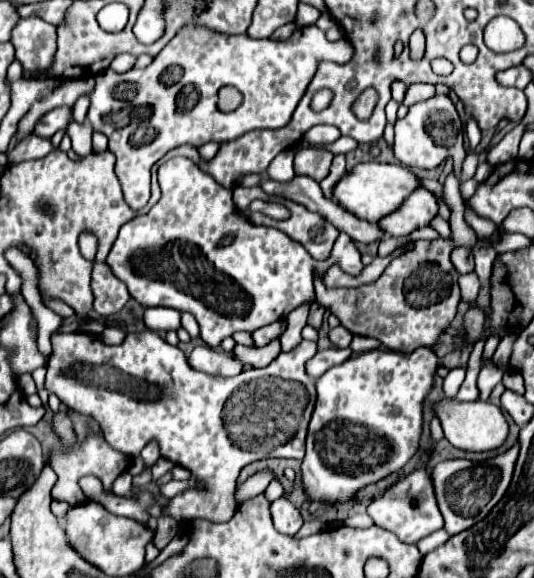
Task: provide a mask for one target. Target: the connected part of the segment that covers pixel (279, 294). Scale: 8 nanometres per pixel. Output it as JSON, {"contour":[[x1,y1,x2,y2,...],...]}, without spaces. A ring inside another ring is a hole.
{"contour":[[174,157,162,163,158,169,158,183,162,189,160,201,146,215,138,215,120,227,106,263,112,267,114,275,126,283,128,293,142,307,162,305,192,313,200,325,200,339,212,349,220,347,220,343,236,331,260,329,274,321,282,321,302,303,314,303,314,277,324,275,332,265,338,265,350,275,358,275,364,267,356,245,346,233,340,233,336,239,330,259,316,261,298,241,282,231,252,225,234,207,232,189,216,183,186,157],[228,233,234,235,234,243,218,247,218,241]]}

